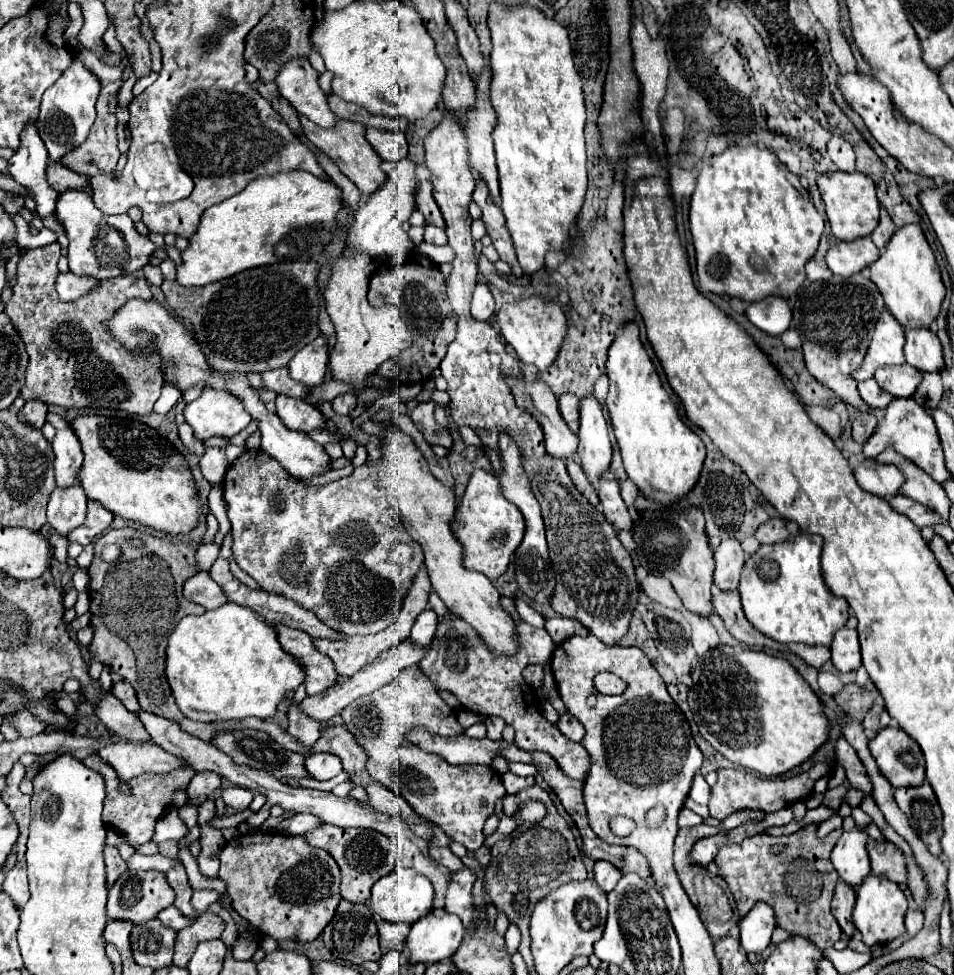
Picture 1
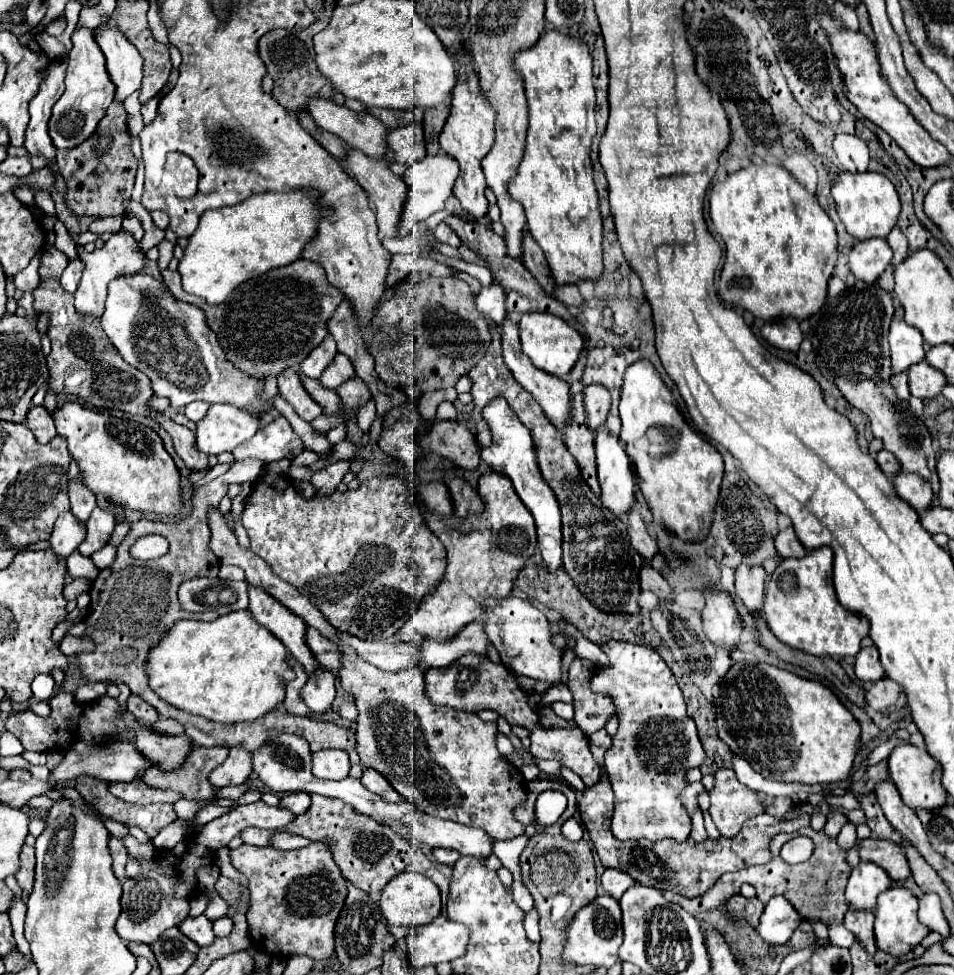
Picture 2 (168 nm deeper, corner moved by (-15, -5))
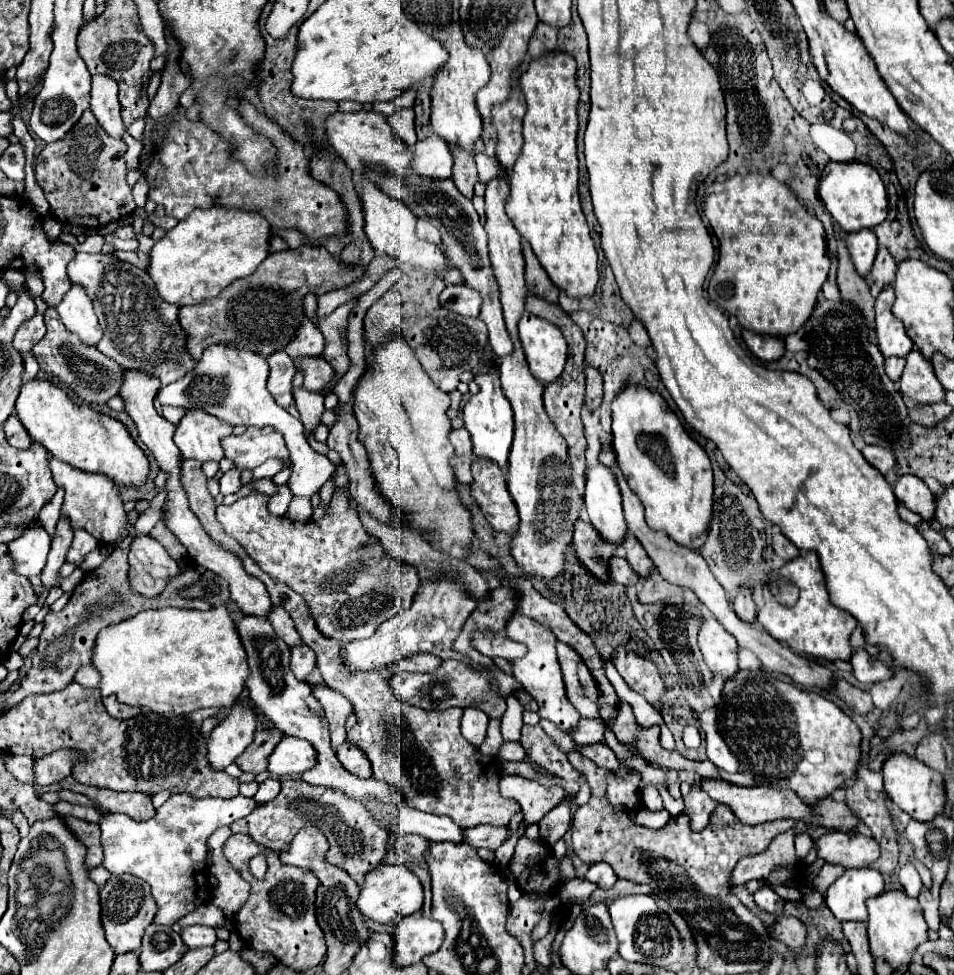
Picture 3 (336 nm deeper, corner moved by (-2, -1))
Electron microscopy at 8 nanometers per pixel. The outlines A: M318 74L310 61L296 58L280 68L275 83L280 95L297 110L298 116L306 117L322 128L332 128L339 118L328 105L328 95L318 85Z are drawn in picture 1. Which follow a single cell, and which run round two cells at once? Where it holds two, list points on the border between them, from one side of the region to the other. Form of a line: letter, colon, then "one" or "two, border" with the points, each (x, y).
A: one

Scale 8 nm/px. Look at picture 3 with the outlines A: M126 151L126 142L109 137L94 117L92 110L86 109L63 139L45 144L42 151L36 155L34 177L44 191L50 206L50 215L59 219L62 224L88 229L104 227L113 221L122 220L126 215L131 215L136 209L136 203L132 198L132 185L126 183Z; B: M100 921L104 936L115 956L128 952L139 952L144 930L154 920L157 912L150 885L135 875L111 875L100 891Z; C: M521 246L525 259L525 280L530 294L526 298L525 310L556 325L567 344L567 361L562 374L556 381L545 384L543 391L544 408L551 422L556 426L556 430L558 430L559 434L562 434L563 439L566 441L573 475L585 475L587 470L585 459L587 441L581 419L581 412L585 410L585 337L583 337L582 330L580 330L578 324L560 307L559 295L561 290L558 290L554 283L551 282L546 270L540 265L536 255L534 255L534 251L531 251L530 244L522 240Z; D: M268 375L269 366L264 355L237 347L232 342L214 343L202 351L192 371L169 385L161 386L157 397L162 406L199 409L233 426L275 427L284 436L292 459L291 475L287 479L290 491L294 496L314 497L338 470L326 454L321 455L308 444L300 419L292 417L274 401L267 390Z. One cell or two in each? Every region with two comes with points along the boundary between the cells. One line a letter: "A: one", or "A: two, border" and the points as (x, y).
A: one
B: one
C: two, border (530, 295), (537, 295), (549, 302), (558, 304)
D: one

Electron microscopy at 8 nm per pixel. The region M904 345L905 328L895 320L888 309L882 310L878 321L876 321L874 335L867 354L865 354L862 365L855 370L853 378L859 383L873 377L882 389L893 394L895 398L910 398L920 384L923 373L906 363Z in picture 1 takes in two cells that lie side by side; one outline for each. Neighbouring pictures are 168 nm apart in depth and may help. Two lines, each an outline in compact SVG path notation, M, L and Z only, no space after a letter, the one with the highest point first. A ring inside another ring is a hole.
M888 309L882 310L876 321L874 335L862 365L853 378L859 382L872 378L883 366L906 363L904 355L905 328L895 320Z
M907 363L883 366L878 369L873 378L882 389L895 398L910 398L922 379L922 371Z

